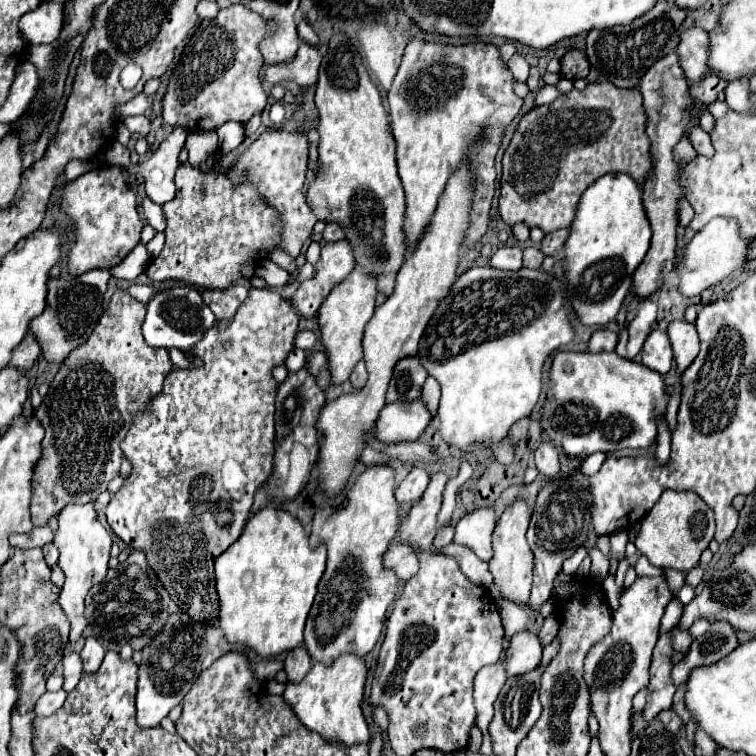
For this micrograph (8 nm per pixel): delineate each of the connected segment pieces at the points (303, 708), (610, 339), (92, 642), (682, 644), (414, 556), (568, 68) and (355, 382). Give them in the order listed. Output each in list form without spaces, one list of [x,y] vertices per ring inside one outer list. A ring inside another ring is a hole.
[[[342,654],[332,666],[324,666],[320,662],[314,664],[300,684],[286,684],[286,692],[282,694],[282,698],[290,708],[294,708],[296,718],[308,730],[318,732],[328,742],[344,744],[346,748],[366,744],[370,740],[370,730],[360,706],[364,696],[366,672],[368,670],[364,658]]]
[[[600,328],[592,334],[588,350],[590,352],[612,352],[616,348],[616,344],[618,344],[618,334],[610,332],[606,328]]]
[[[86,638],[86,644],[80,652],[82,662],[84,662],[84,672],[96,672],[104,660],[106,650],[102,648],[102,644],[96,638]]]
[[[674,628],[674,630],[672,630],[672,648],[674,648],[676,652],[686,654],[686,652],[688,652],[688,648],[690,648],[690,644],[692,644],[692,638],[690,638],[690,634],[688,634],[688,632],[678,630],[678,628]]]
[[[394,540],[384,554],[384,566],[388,570],[394,570],[400,582],[408,582],[418,572],[418,552],[420,548]]]
[[[570,50],[562,56],[560,60],[560,76],[568,78],[568,80],[578,80],[578,78],[586,78],[588,70],[590,70],[590,62],[586,58],[586,54],[582,50]]]
[[[360,360],[358,364],[356,364],[356,368],[354,368],[354,372],[352,372],[352,376],[350,376],[350,382],[352,382],[352,386],[354,388],[362,388],[364,384],[366,384],[366,366],[364,366],[364,360]]]

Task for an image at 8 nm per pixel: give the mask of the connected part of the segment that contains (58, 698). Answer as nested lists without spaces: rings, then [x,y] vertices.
[[[58,690],[58,692],[46,692],[38,702],[36,702],[36,714],[38,716],[50,716],[54,714],[62,704],[64,704],[66,692]]]

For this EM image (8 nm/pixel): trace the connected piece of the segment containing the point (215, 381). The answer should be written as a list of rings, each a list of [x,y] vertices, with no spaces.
[[[250,288],[248,298],[240,304],[240,308],[236,310],[234,318],[230,320],[232,324],[228,324],[228,328],[218,328],[212,326],[206,334],[204,340],[200,340],[200,344],[196,344],[196,348],[190,350],[190,354],[194,358],[204,360],[202,368],[176,368],[172,370],[166,380],[164,380],[164,390],[152,400],[152,404],[148,406],[148,412],[136,416],[134,424],[128,430],[128,436],[122,442],[122,452],[124,456],[130,460],[132,464],[132,472],[130,476],[124,480],[122,488],[110,498],[108,506],[106,506],[106,520],[110,524],[110,528],[114,530],[114,534],[130,548],[134,550],[142,550],[146,552],[148,564],[150,568],[156,572],[156,576],[160,578],[160,582],[164,584],[164,588],[168,590],[168,594],[172,596],[172,600],[186,612],[190,614],[196,624],[192,628],[200,628],[206,630],[206,614],[216,614],[218,610],[218,602],[216,602],[216,584],[214,584],[214,560],[228,548],[232,546],[238,536],[242,534],[248,518],[250,518],[250,508],[252,508],[252,500],[254,500],[254,492],[258,490],[258,486],[262,486],[266,482],[266,478],[270,476],[268,472],[272,472],[272,460],[274,460],[274,398],[276,398],[276,390],[278,390],[278,382],[272,378],[272,368],[284,364],[288,352],[294,348],[294,336],[298,332],[298,314],[294,310],[294,306],[290,304],[290,300],[284,300],[278,292],[272,292],[268,288]]]

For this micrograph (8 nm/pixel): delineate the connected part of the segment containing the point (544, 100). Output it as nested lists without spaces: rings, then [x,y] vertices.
[[[542,86],[536,94],[536,100],[534,100],[534,106],[540,106],[540,104],[550,104],[558,98],[558,90],[554,86]]]

